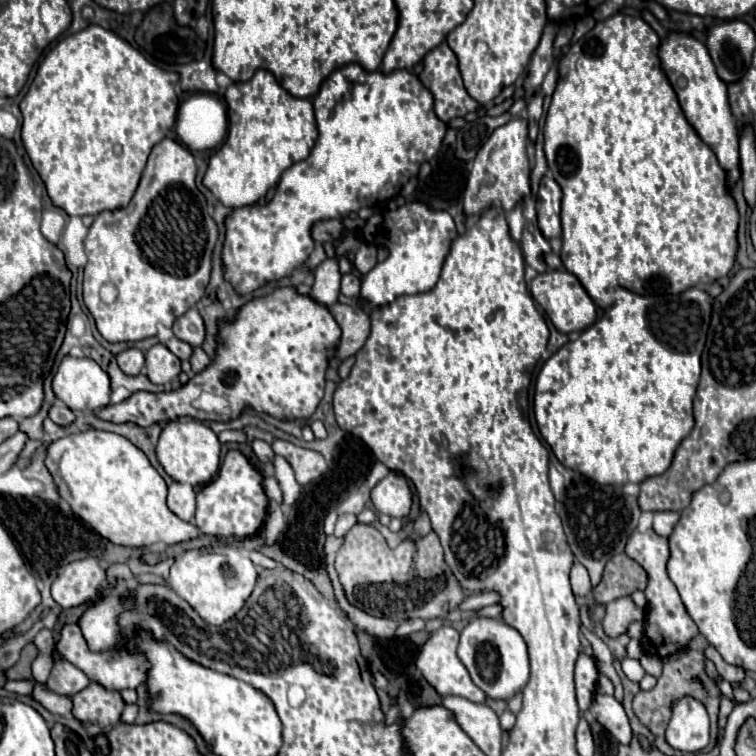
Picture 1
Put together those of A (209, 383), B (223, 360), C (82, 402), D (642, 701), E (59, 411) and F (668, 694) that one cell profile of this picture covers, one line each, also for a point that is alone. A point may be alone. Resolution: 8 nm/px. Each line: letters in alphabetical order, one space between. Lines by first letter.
A B
C
D F
E

